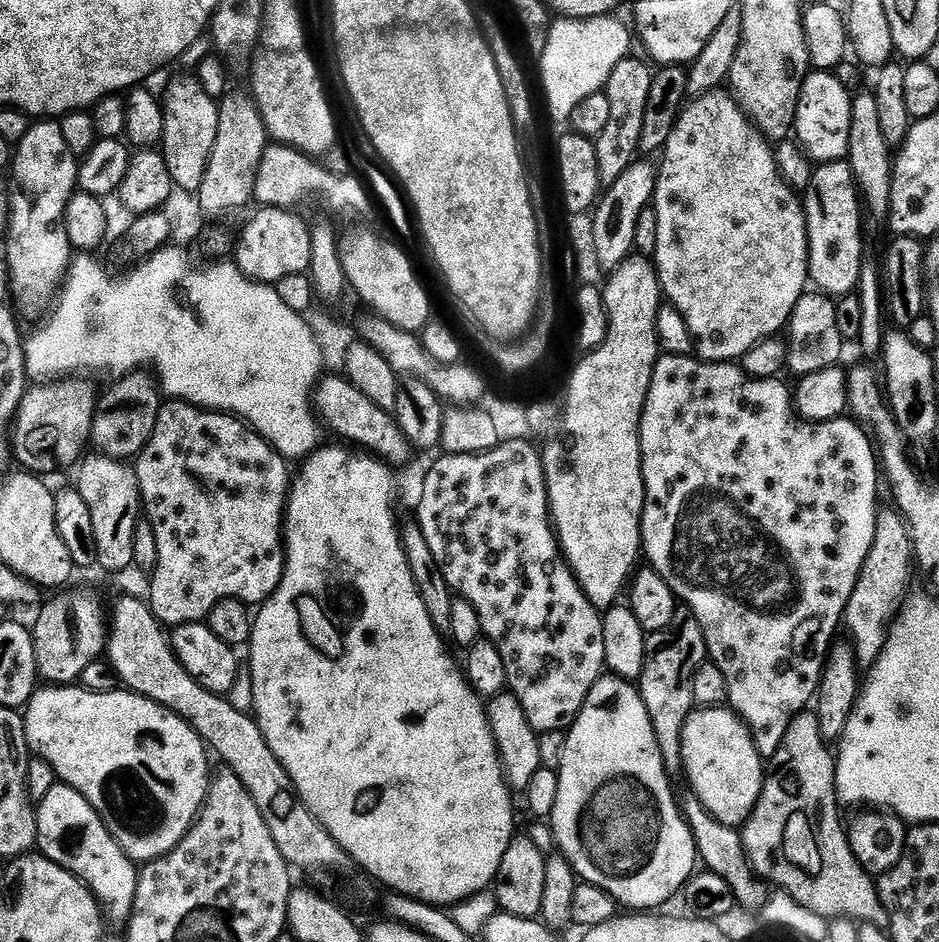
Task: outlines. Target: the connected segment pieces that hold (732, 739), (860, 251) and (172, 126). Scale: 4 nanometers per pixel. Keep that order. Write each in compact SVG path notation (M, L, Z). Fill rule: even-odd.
M725 707L705 708L693 711L684 724L681 736L681 763L684 764L690 782L691 791L717 819L729 827L739 827L751 815L760 798L766 772L762 770L763 757L757 753L755 740L749 725L743 722L739 715Z
M847 159L820 164L812 173L812 181L802 203L808 227L808 275L811 283L823 295L833 298L855 293L866 253L866 236L860 216L862 198Z
M184 74L188 76L180 76L168 88L168 93L162 96L164 105L164 139L162 141L162 151L164 153L164 161L170 170L170 178L173 185L182 191L199 193L202 182L206 178L206 166L210 162L210 154L214 150L214 138L218 138L218 114L220 113L220 105L217 101L210 98L210 94L206 94L206 90L202 90L200 81L195 75Z

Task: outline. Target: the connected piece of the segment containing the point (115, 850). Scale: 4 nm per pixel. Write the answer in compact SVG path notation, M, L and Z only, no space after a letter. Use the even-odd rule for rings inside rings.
M57 782L50 794L39 800L36 808L36 842L43 855L88 885L101 905L106 906L109 917L131 916L138 890L137 865L120 849L94 806L90 806L82 794Z

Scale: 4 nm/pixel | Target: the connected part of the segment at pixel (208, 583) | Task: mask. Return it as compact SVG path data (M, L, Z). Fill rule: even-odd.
M173 399L171 402L161 403L153 436L147 446L141 450L134 467L140 483L142 508L146 513L146 519L152 523L154 538L158 542L158 562L156 569L150 574L152 580L150 607L161 624L175 626L203 621L208 611L226 598L243 600L249 606L259 606L272 597L274 590L280 585L280 579L284 577L286 553L282 543L282 517L286 511L286 501L290 491L290 472L288 476L290 464L255 428L229 413L205 410L196 407L195 404L185 404L183 400Z

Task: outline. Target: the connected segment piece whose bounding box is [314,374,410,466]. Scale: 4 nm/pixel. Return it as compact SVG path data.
M343 375L326 376L314 388L314 412L322 421L323 427L327 431L329 428L330 431L337 432L344 439L341 441L359 446L379 456L389 465L402 463L410 453L410 445L393 413L374 406L374 402L370 402L370 398L366 398L366 394L362 394L362 390L355 388Z

